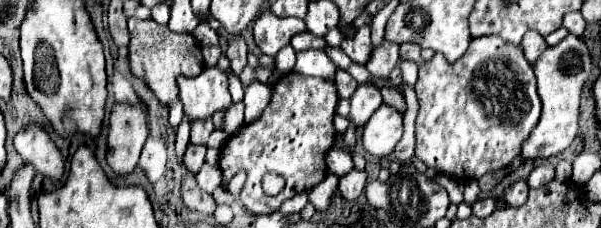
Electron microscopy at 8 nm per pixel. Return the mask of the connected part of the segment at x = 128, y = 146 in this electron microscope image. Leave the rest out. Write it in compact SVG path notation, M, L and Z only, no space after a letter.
M117 103L109 117L109 139L107 139L109 167L121 177L133 173L145 141L147 141L145 113L139 107Z

